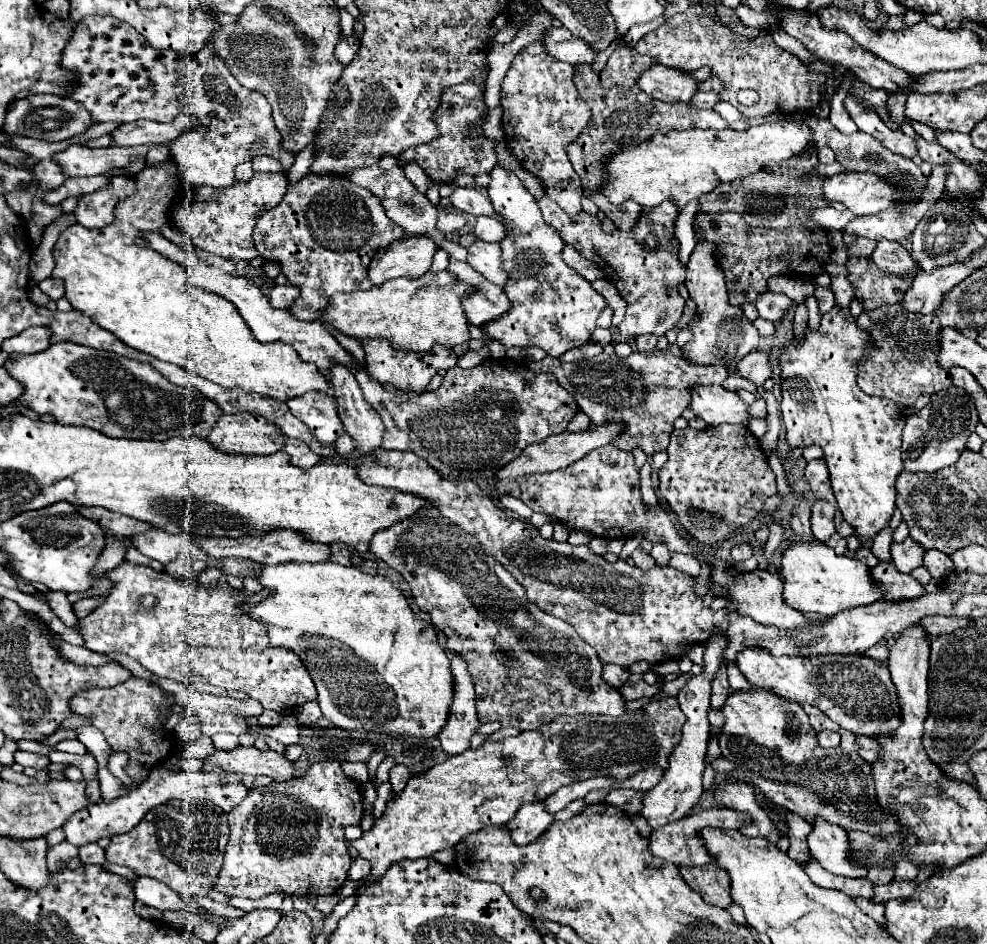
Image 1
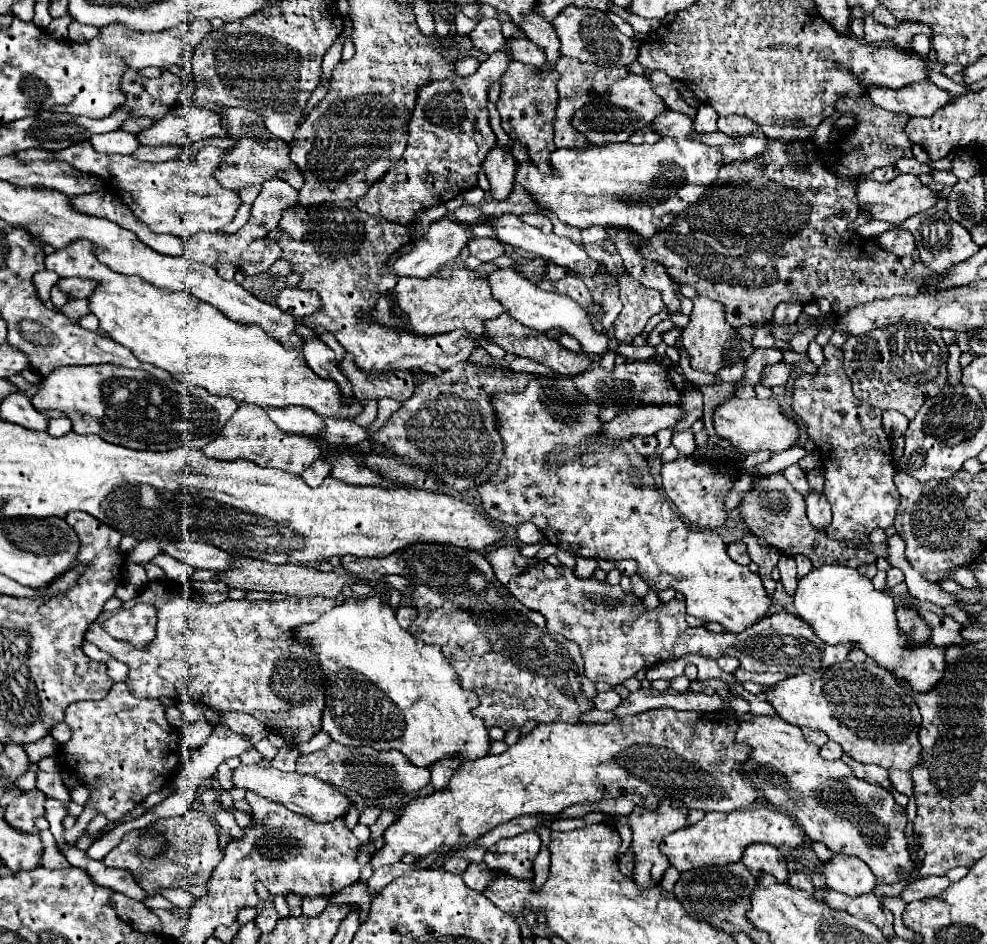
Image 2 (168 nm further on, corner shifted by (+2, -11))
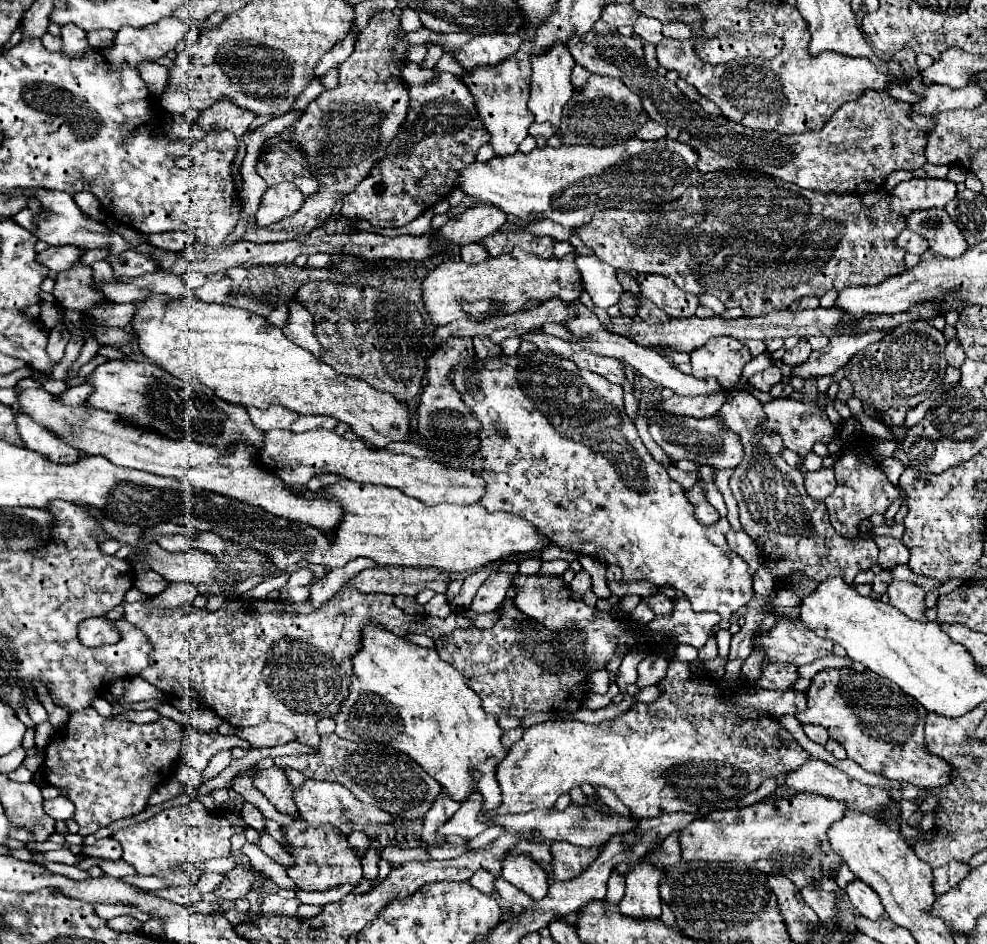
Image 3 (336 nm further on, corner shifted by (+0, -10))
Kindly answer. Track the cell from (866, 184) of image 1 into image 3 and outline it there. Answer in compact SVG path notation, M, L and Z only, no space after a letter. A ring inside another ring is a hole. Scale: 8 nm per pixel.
M912 178L892 192L892 210L908 216L914 210L944 208L956 196L956 184L950 180Z

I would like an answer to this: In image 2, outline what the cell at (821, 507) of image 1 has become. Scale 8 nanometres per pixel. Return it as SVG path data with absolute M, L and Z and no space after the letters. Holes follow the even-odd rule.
M810 491L808 499L806 499L806 515L812 527L826 531L826 527L832 523L832 511L830 511L830 503L822 497Z

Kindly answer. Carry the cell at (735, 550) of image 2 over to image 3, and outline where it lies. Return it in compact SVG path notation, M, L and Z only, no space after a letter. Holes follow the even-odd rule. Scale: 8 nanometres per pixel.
M730 530L726 534L726 542L728 542L730 550L734 550L742 560L746 560L746 564L748 564L752 574L762 566L760 550L756 548L754 540L744 530Z

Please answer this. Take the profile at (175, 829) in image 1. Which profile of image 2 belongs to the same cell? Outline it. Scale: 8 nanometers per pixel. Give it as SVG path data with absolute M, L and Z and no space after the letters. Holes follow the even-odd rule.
M190 809L180 817L158 819L150 827L126 833L120 845L116 845L104 857L104 863L108 867L128 869L132 877L138 881L138 885L148 893L148 897L156 897L160 889L186 889L190 885L204 885L220 861L222 861L222 849L218 845L216 825L208 817L208 813L198 809ZM148 833L160 833L166 839L162 853L154 857L144 857L144 853L140 853L140 841Z

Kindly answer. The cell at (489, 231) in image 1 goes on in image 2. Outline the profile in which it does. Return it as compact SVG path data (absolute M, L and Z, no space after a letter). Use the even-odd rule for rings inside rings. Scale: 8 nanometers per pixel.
M472 239L468 241L468 251L470 255L478 257L480 261L492 261L494 257L500 257L504 253L504 245L498 239Z

